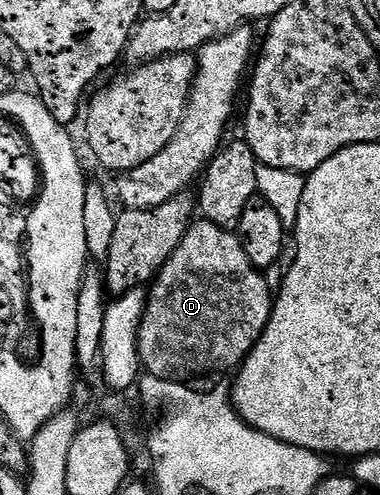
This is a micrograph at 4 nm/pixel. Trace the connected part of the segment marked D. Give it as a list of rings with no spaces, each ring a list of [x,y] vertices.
[[[203,219],[193,223],[186,231],[182,243],[178,243],[174,255],[170,255],[170,259],[160,269],[160,273],[156,276],[155,281],[151,282],[150,288],[147,290],[144,303],[144,318],[138,333],[138,351],[140,352],[140,363],[143,372],[158,375],[158,379],[188,383],[191,382],[191,377],[200,377],[203,373],[224,373],[227,369],[233,368],[232,370],[235,370],[243,365],[244,358],[256,346],[260,336],[264,334],[264,328],[272,314],[274,289],[273,286],[272,289],[268,286],[268,281],[264,277],[267,276],[261,270],[256,269],[254,263],[250,263],[250,255],[246,255],[243,240],[232,229],[223,229],[222,226]]]

